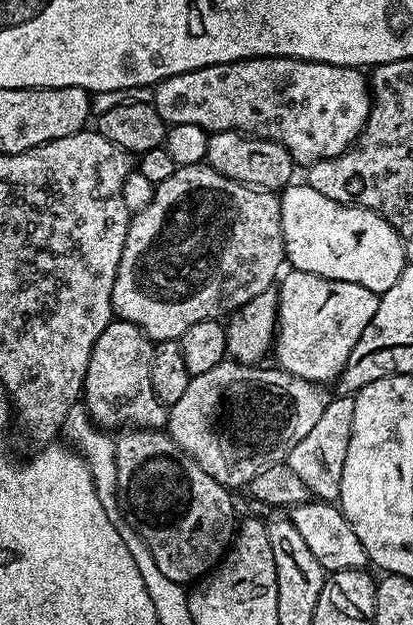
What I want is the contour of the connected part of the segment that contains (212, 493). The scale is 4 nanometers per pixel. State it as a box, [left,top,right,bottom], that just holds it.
[116,428,236,584]

